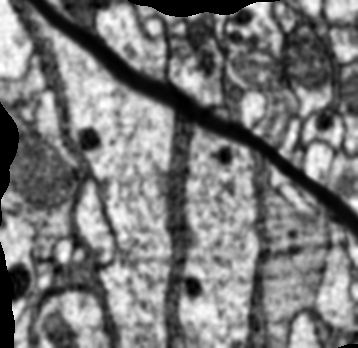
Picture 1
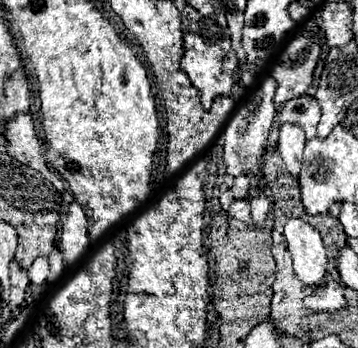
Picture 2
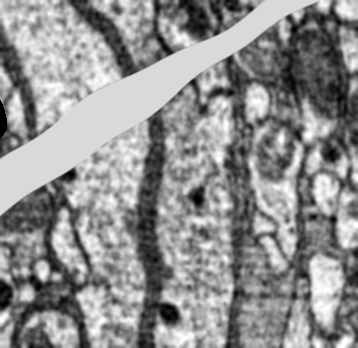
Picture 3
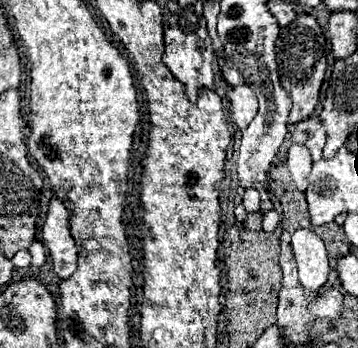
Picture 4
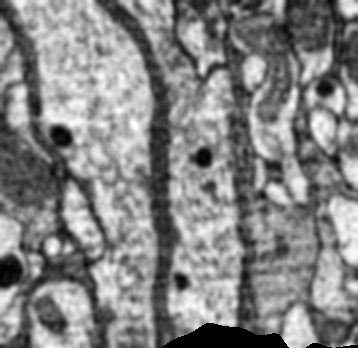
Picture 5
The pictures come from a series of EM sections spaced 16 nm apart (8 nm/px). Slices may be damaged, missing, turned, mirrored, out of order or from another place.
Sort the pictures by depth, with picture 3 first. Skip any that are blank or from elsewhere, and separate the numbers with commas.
3, 1, 5, 2, 4

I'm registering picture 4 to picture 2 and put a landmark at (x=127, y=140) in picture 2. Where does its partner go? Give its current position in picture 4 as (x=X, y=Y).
(x=106, y=121)

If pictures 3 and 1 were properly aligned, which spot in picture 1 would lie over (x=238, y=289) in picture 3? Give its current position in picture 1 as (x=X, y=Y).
(x=264, y=247)

